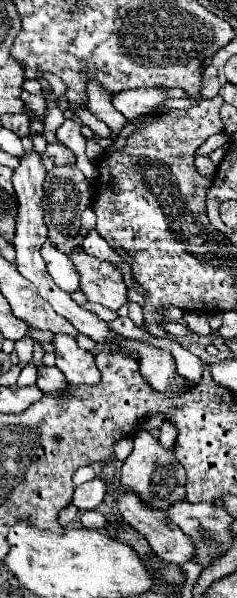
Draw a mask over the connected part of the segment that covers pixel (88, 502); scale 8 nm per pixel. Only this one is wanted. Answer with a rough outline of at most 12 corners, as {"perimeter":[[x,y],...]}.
{"perimeter":[[94,478],[76,488],[72,504],[94,510],[104,500],[106,484]]}

